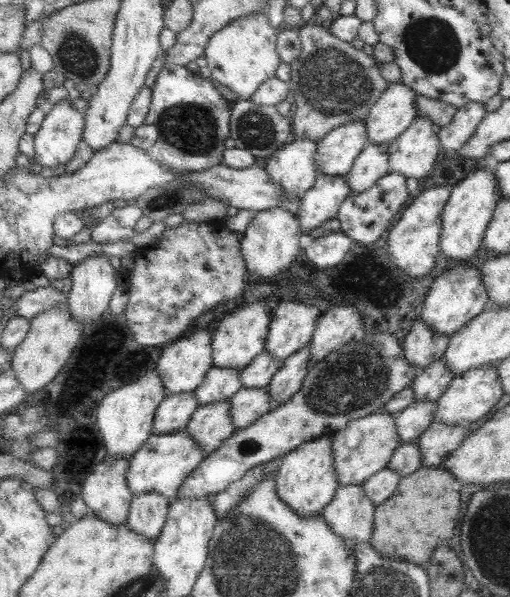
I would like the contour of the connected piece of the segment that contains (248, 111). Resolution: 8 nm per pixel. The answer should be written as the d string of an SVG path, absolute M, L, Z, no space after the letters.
M239 99L233 103L232 138L237 148L251 151L255 156L267 160L297 136L291 115L283 116L276 107L257 104L252 99Z

